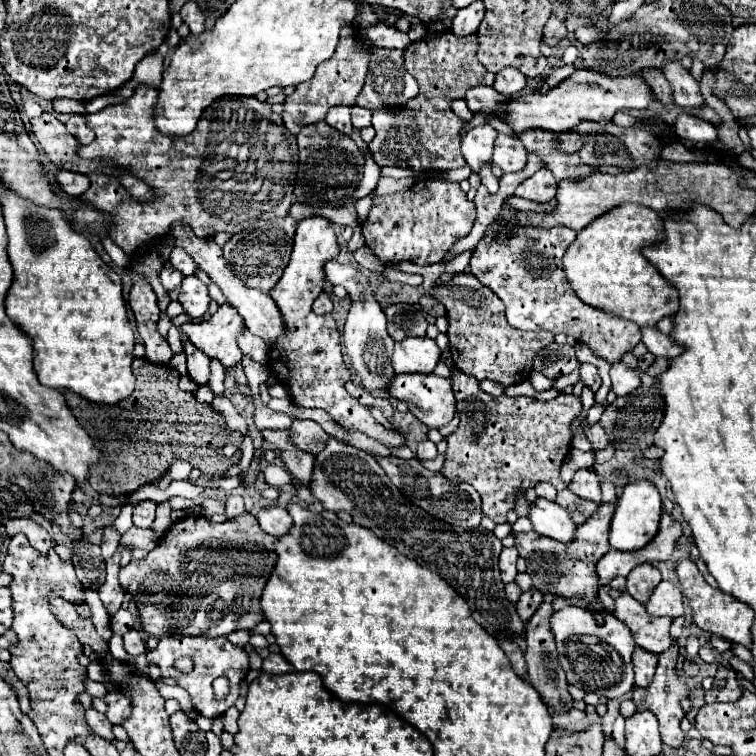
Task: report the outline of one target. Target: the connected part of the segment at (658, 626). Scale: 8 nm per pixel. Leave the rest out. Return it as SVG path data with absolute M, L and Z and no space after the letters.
M622 593L614 601L614 617L624 621L638 647L662 655L666 653L672 645L674 639L670 637L670 617L654 617L646 611L646 607L638 601L634 601L628 593Z

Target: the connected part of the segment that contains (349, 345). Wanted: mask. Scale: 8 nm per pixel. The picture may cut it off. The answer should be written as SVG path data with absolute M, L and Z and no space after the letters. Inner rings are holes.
M328 261L326 263L326 279L330 283L342 285L352 299L352 305L350 305L350 311L348 311L348 317L346 317L346 325L344 325L344 331L342 331L342 339L344 339L348 357L352 361L354 373L360 377L362 387L368 389L370 393L386 391L388 383L394 377L394 369L392 369L394 341L386 333L386 315L384 315L380 303L376 301L374 291L366 285L368 277L364 275L364 271L360 267L340 265L338 261Z

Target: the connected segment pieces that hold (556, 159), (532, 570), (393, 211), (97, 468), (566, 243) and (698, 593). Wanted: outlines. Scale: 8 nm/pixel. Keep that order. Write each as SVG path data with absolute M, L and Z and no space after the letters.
M526 131L520 135L520 141L524 143L524 147L538 155L538 159L542 161L542 165L546 169L550 169L554 173L556 183L560 183L562 179L568 181L578 181L586 175L590 175L594 169L586 167L586 163L582 163L578 159L578 153L562 153L560 151L560 141L556 139L554 133L548 131Z
M600 503L596 513L578 527L576 541L574 543L560 543L550 537L538 535L536 531L528 533L514 533L516 537L516 549L520 557L528 561L528 575L532 577L532 583L542 593L556 593L570 599L584 599L584 601L596 601L598 599L598 579L594 573L596 561L610 551L608 545L608 533L610 533L610 519L614 515L614 503Z
M432 181L434 191L408 189L404 193L392 193L372 199L368 221L362 225L366 245L382 263L410 261L416 265L440 263L448 249L462 237L466 237L476 219L476 207L460 191L458 183Z
M134 359L132 371L136 389L126 401L116 405L90 403L66 391L70 411L100 451L98 463L90 469L94 491L112 497L130 495L138 487L160 479L176 459L192 463L204 477L220 477L240 461L240 455L224 457L222 447L224 441L242 441L242 435L228 431L224 417L212 407L200 405L192 393L180 391L180 375L176 371L146 359Z
M504 205L498 213L498 217L490 223L490 227L486 229L486 235L484 239L476 245L476 251L472 255L472 261L470 261L470 273L486 287L490 287L506 305L506 319L512 327L518 327L522 331L550 331L550 333L566 333L566 335L572 335L576 341L580 343L586 343L596 357L602 357L604 361L608 361L610 365L612 363L618 363L622 359L622 355L630 353L638 343L640 343L640 329L636 327L636 323L632 321L626 321L626 319L616 319L614 315L610 313L604 313L596 307L590 307L586 303L582 303L568 279L566 279L566 273L562 271L562 257L566 253L566 247L570 247L570 243L576 239L578 233L574 233L574 229L570 227L552 227L552 229L546 229L546 227L534 227L534 225L526 225L522 227L522 223L514 223L512 229L510 229L510 239L506 239L506 243L490 243L490 235L494 235L494 231L498 231L498 227L504 223L504 221L514 221L514 215L516 215L516 209L510 207L510 205Z
M684 559L678 563L676 567L676 573L680 577L680 583L682 583L682 591L684 595L690 599L690 607L692 607L692 615L694 615L694 623L702 629L702 631L708 631L708 633L714 633L714 635L720 635L732 643L740 643L744 647L750 647L750 625L754 623L754 611L750 611L748 605L740 603L736 597L720 591L720 589L712 589L704 577L700 575L698 567L694 565L694 561L690 559Z

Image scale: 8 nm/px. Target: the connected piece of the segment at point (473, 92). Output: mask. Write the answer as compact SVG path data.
M478 85L478 87L472 87L470 91L466 91L464 95L464 101L468 105L468 109L472 113L480 111L482 107L498 107L502 101L504 101L504 95L500 95L498 91L494 91L494 87L486 87L486 85Z

